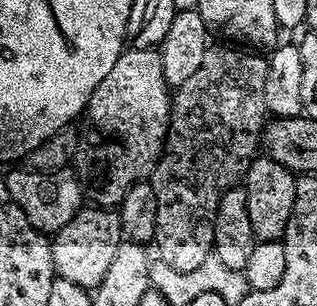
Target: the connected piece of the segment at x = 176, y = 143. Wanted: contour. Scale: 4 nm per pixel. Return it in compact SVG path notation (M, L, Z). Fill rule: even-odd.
M213 44L205 51L198 71L194 71L194 75L190 75L190 79L175 90L164 151L150 174L154 199L158 199L154 245L160 248L159 260L180 271L194 271L213 256L214 219L218 203L225 191L233 188L256 160L256 148L261 148L264 127L270 117L266 107L267 60L259 52L244 47L231 49L231 44L220 44L224 45Z

